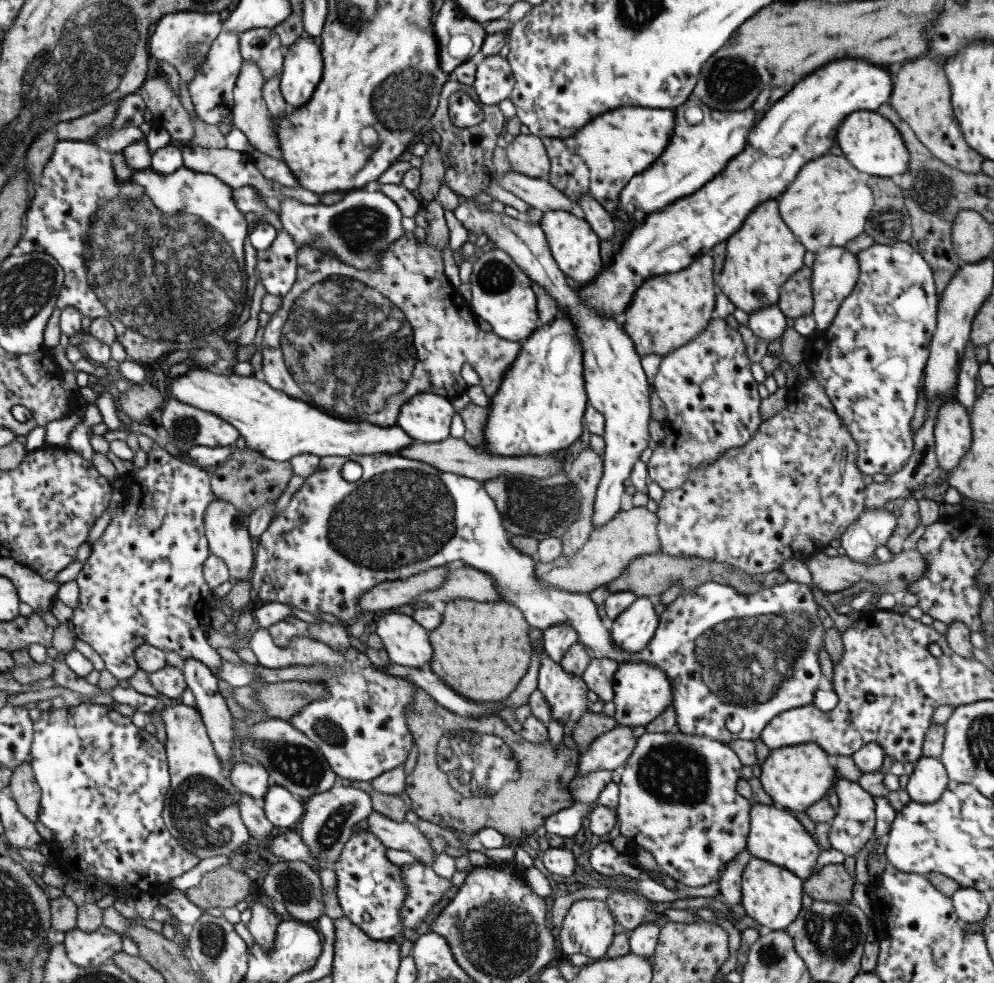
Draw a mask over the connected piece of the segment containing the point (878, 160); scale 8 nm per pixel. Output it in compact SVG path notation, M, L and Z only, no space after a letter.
M858 110L846 115L847 118L837 127L837 146L841 148L843 156L849 160L849 164L859 170L864 176L890 177L896 179L898 175L907 170L909 155L901 140L899 132L890 120L883 116L864 110Z

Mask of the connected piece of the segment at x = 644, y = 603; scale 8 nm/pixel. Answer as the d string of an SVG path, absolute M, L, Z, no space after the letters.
M636 597L611 622L609 634L614 645L626 653L636 653L644 649L659 623L653 611L653 599Z

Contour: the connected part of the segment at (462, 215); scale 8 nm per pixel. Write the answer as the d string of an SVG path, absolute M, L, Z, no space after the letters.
M465 201L459 203L452 213L455 218L461 222L462 226L467 230L468 234L474 232L477 236L481 232L485 232L488 241L493 242L491 249L499 249L506 252L512 261L530 278L530 284L541 286L541 290L545 290L545 294L549 294L549 298L553 298L553 302L557 304L558 312L565 314L565 318L569 318L569 322L573 324L573 331L577 337L577 344L581 346L581 365L582 377L586 394L586 399L604 419L604 454L602 455L602 475L600 476L593 501L593 512L591 517L592 530L605 524L611 520L615 513L619 511L619 498L623 491L623 480L630 477L633 464L639 460L639 454L647 448L649 432L647 432L647 421L649 420L649 397L651 386L646 378L646 374L640 365L640 357L631 343L629 335L625 334L623 328L618 327L615 319L605 317L597 308L587 307L581 298L571 286L567 285L565 274L557 268L553 257L551 256L544 232L537 222L531 223L519 218L513 219L504 213L487 213L477 209L477 202Z

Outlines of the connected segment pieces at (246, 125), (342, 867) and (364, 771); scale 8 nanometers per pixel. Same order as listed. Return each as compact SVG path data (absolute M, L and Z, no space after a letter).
M252 60L242 62L239 74L237 75L235 85L232 90L233 102L230 107L228 121L233 127L238 128L249 141L253 149L262 152L265 156L270 156L275 160L282 160L282 154L278 149L278 138L272 127L272 120L268 115L263 97L262 88L265 80L261 77L261 73L257 65Z
M367 830L351 834L347 843L343 846L337 860L333 863L331 870L335 875L335 894L337 903L343 912L343 917L351 921L357 928L360 928L369 938L385 941L399 938L403 931L399 922L399 908L405 902L406 886L400 877L400 866L393 865L385 858L385 847L373 837Z
M259 628L248 637L249 648L255 655L256 662L270 669L287 668L288 666L311 666L312 664L326 664L335 669L337 675L327 675L327 680L318 680L324 684L329 692L325 697L313 700L302 706L302 709L288 718L288 723L301 731L312 740L321 751L323 758L329 764L330 770L337 776L337 780L369 781L402 765L412 747L412 736L408 726L405 726L404 712L410 707L417 686L398 676L385 674L380 671L364 653L363 649L354 643L345 650L328 647L325 643L311 640L307 637L293 637L289 639L285 648L275 647L270 640L266 628Z

